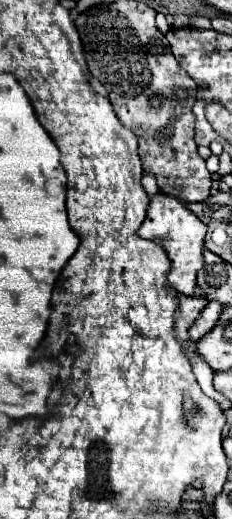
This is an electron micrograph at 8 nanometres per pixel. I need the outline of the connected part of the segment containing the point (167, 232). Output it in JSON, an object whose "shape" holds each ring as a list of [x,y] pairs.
{"shape":[[[157,194],[151,200],[147,218],[139,228],[141,238],[157,242],[167,252],[167,258],[171,262],[167,282],[179,294],[185,294],[185,296],[195,294],[195,278],[197,278],[197,272],[203,268],[205,230],[207,228],[203,226],[203,222],[199,222],[199,218],[195,218],[195,214],[191,214],[191,210],[187,210],[187,206],[179,198],[169,196],[169,194]]]}

